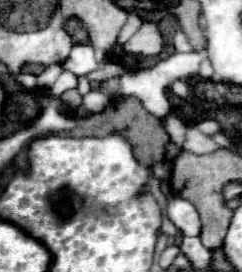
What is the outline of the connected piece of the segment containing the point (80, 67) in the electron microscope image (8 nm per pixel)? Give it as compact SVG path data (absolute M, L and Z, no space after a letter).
M77 44L71 50L71 56L63 62L63 66L67 70L71 70L77 76L85 76L93 70L97 70L97 60L95 60L95 52L91 44Z

